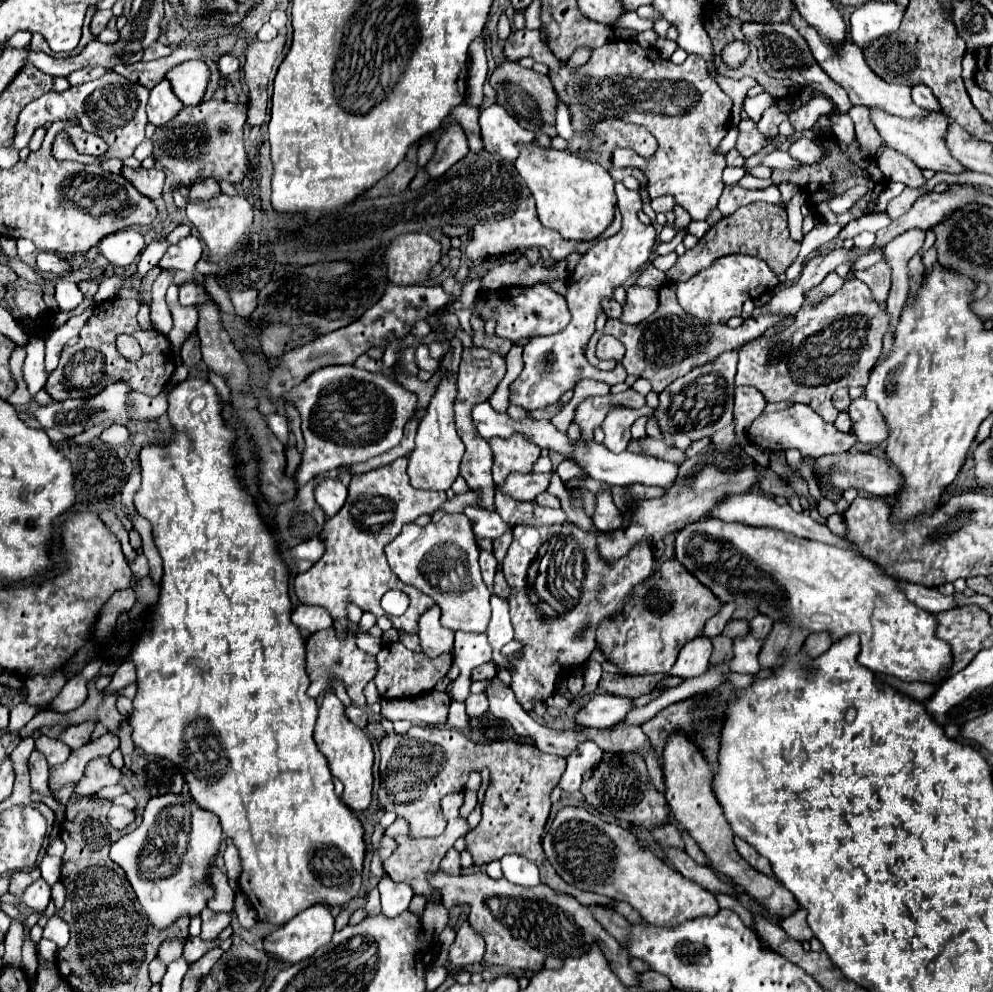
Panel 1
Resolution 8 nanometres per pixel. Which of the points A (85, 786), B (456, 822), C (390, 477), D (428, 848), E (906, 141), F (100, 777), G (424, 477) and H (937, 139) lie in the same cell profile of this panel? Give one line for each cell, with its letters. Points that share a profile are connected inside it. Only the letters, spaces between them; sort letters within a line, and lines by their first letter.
A F
B D
C
E H
G

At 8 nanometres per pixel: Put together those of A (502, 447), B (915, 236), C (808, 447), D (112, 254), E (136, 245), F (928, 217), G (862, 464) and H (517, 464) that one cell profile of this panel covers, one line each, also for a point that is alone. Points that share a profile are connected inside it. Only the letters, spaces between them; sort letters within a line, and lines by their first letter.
A H
B
C
D E
F
G

